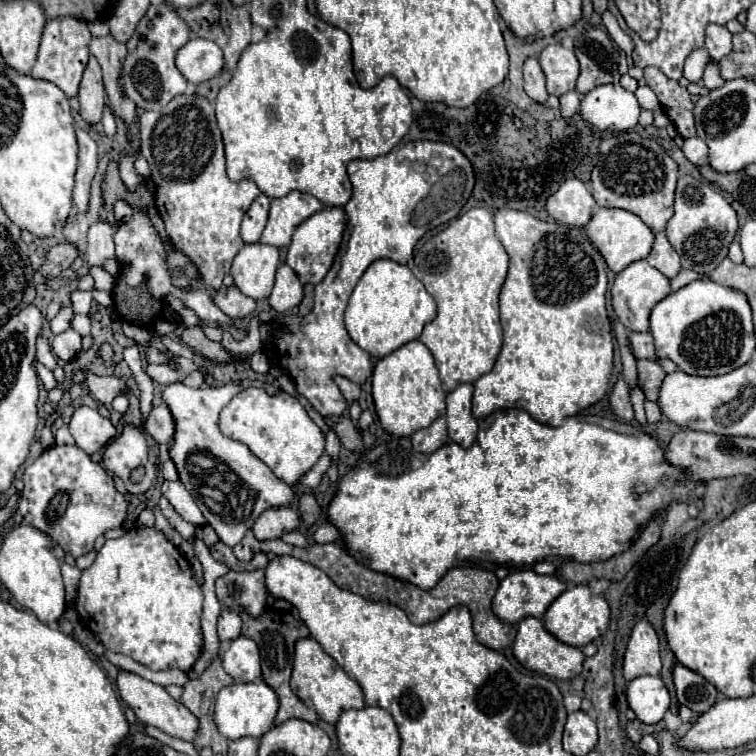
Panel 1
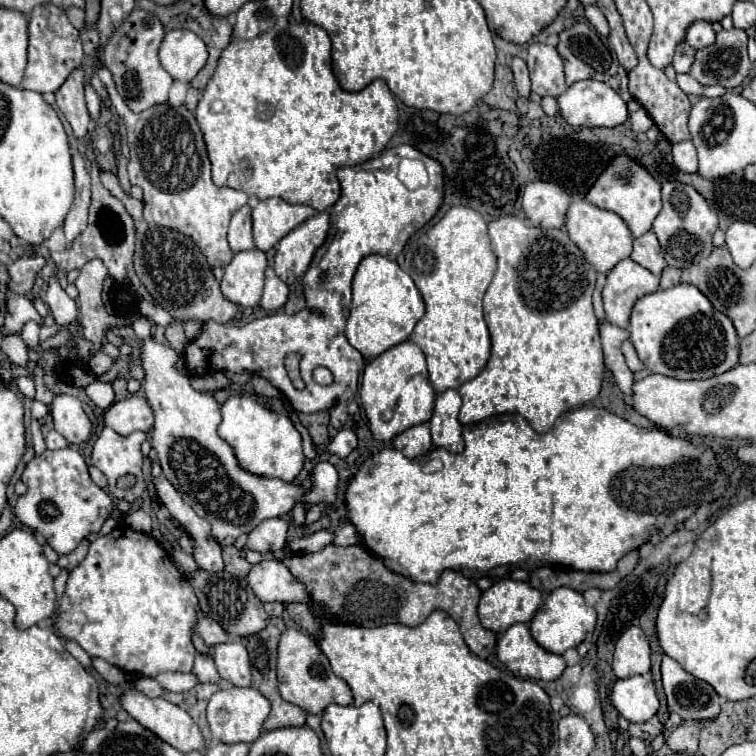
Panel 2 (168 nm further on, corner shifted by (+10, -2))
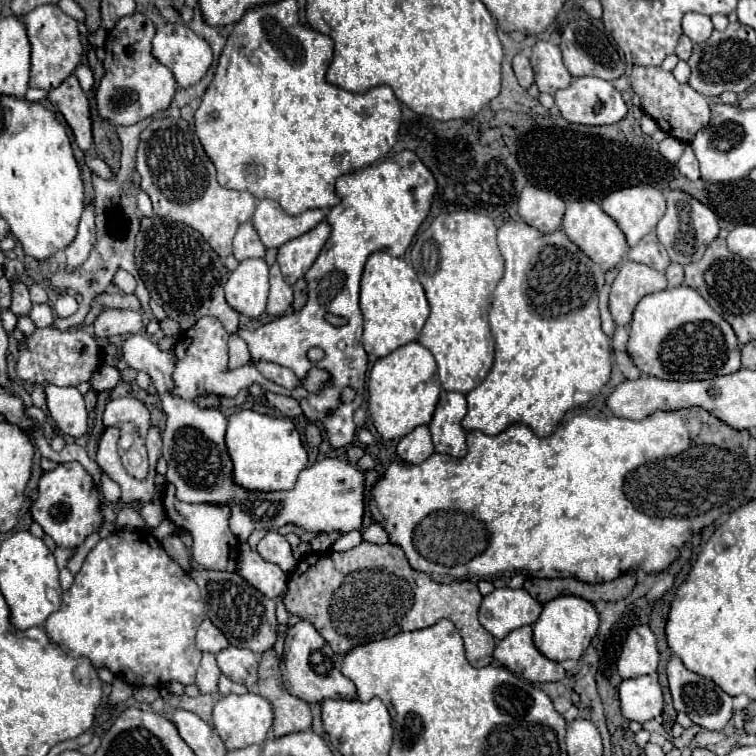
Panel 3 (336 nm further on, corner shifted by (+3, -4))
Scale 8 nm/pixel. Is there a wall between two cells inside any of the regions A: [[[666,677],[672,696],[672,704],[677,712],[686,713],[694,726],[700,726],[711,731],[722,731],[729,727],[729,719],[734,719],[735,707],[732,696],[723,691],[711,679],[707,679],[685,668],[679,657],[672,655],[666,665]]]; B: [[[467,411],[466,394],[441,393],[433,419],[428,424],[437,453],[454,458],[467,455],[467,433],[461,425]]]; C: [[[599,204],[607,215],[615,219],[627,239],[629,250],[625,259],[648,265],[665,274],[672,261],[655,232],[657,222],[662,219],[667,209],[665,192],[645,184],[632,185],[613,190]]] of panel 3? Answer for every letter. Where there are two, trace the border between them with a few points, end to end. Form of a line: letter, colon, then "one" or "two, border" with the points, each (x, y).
A: one
B: one
C: two, border (654, 231), (645, 234), (629, 248)

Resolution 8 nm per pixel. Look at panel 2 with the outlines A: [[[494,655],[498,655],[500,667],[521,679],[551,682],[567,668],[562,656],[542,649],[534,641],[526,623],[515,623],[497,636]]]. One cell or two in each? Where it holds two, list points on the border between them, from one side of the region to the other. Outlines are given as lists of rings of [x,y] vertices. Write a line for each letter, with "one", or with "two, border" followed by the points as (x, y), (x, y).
A: one

